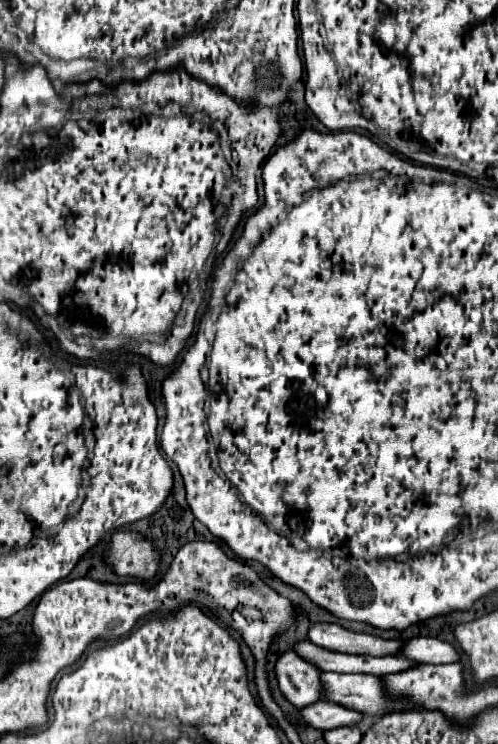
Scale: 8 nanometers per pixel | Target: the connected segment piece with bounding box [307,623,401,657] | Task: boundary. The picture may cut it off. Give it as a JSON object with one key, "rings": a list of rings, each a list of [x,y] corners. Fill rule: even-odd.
{"rings":[[[313,623],[307,633],[309,641],[325,647],[329,651],[341,651],[341,653],[365,653],[373,657],[385,657],[395,655],[401,647],[401,641],[389,641],[375,635],[355,633],[349,629],[343,629],[335,623]]]}

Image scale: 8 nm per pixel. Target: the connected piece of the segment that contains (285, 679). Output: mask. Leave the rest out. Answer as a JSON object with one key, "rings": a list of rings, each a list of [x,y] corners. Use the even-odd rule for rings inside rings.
{"rings":[[[295,651],[283,653],[275,663],[275,677],[285,699],[295,707],[305,707],[321,699],[321,671],[303,661]]]}

